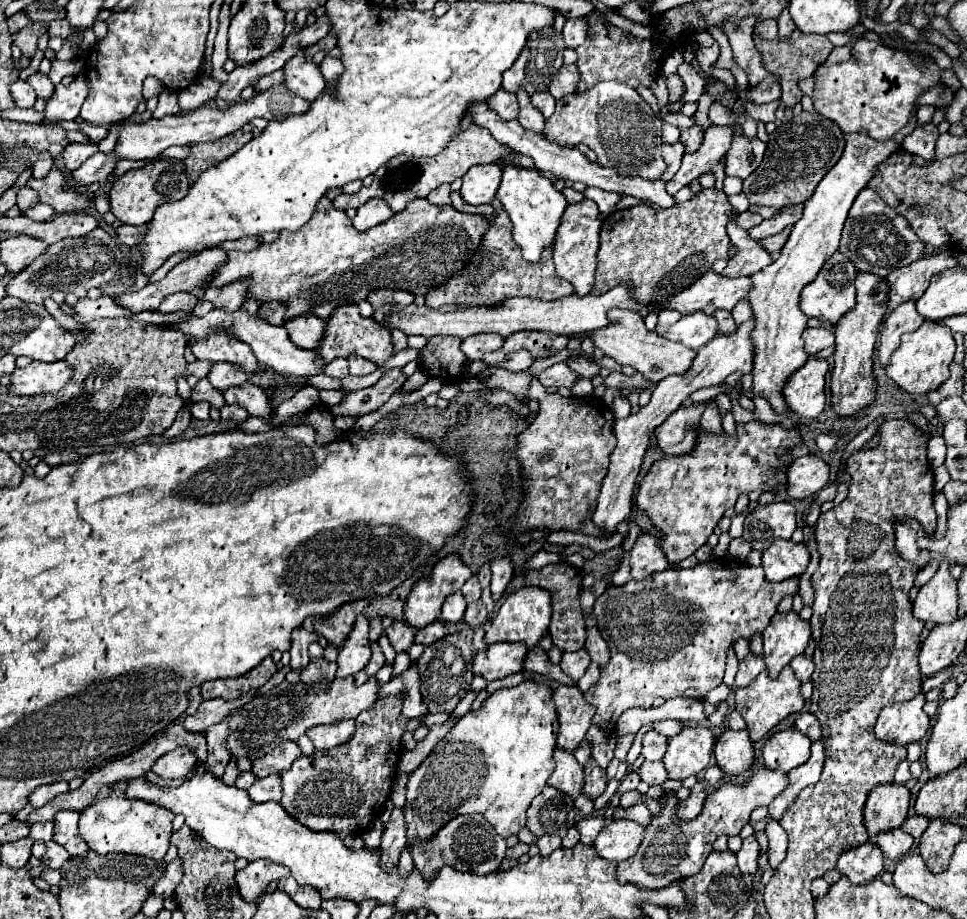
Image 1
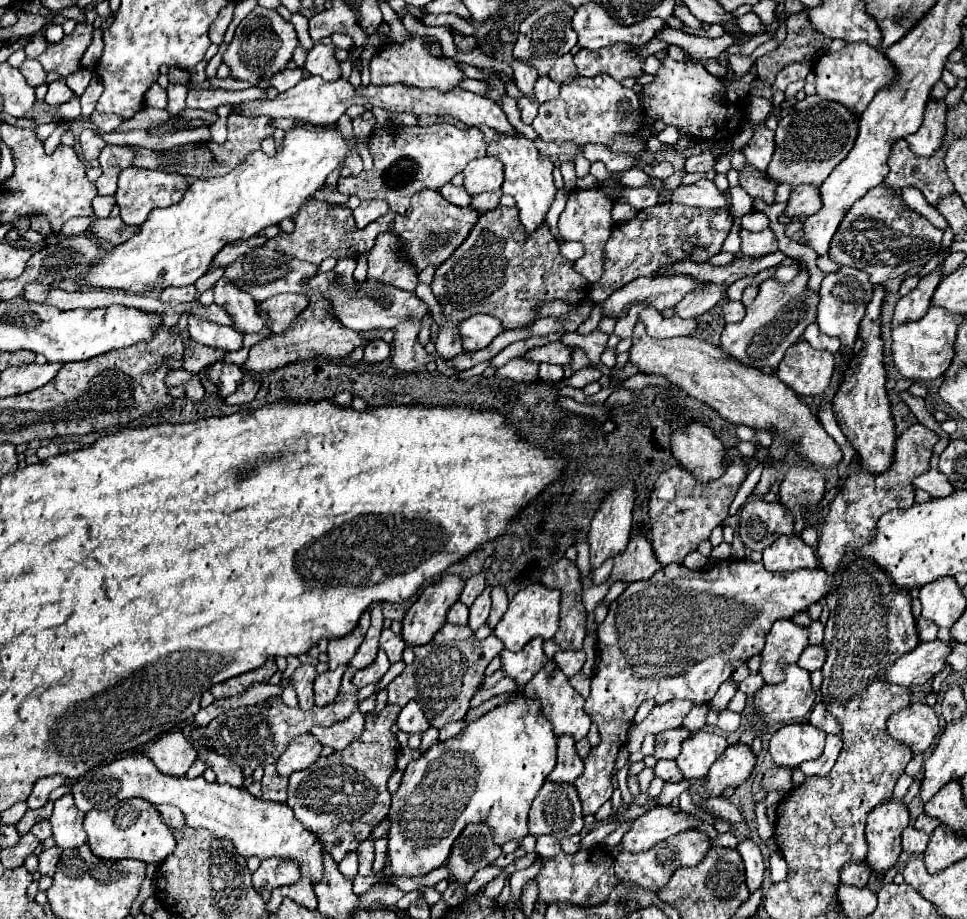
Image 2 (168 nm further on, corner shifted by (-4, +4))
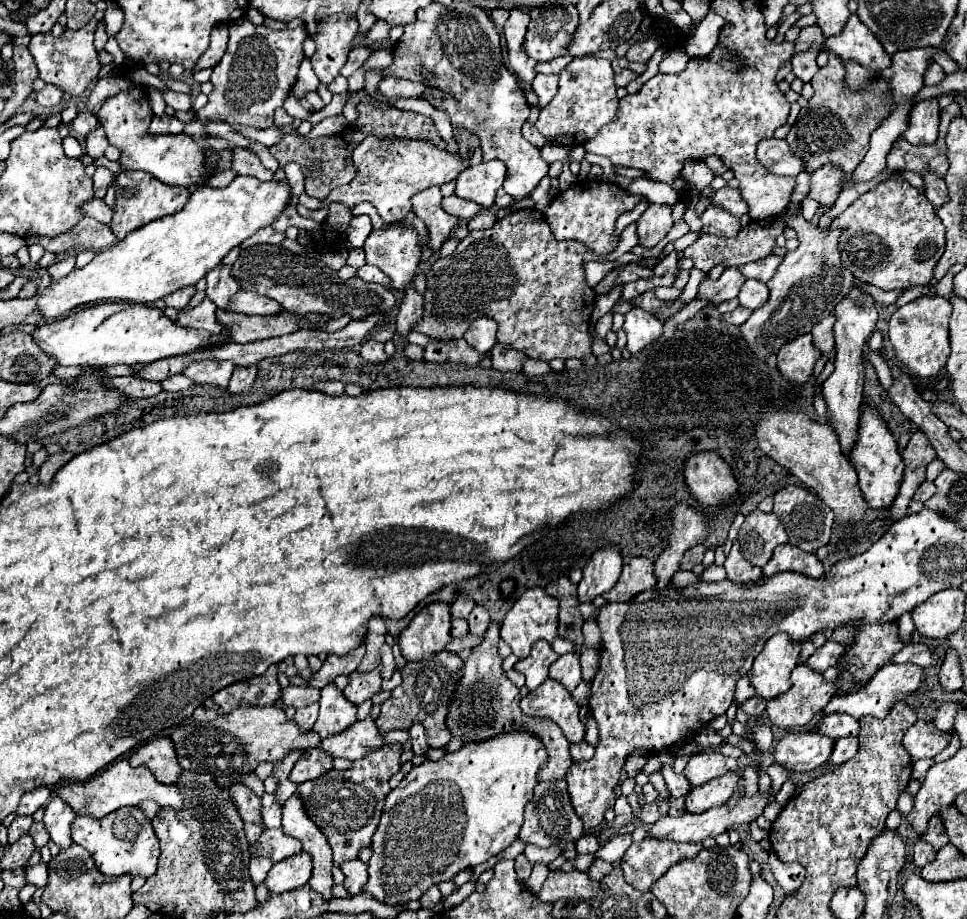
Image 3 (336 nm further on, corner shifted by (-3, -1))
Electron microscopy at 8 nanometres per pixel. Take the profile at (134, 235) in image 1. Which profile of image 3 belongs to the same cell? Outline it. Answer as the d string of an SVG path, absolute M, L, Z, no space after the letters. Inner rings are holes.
M84 217L68 233L58 235L56 239L49 240L48 237L44 236L30 236L25 241L27 246L38 244L46 251L57 254L60 251L70 251L70 249L80 249L80 247L106 249L116 243L116 237L108 225L102 225L96 219Z

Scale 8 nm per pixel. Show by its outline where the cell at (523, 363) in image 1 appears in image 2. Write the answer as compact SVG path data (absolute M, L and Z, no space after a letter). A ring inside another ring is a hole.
M593 330L593 332L587 334L587 336L581 336L581 334L577 334L577 332L565 334L559 342L565 344L565 346L577 346L577 348L581 348L581 350L589 356L591 366L597 368L599 356L601 356L601 352L605 350L607 338L609 338L607 334L603 334L603 332L599 332L599 330Z

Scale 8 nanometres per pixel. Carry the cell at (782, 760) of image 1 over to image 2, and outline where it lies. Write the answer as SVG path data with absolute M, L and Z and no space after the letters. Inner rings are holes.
M809 722L787 724L773 734L769 754L777 766L797 768L801 762L821 756L825 736L825 732L817 730Z

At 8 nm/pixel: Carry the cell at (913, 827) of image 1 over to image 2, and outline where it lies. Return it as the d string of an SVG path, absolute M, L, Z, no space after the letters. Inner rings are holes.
M923 814L923 816L919 816L919 818L915 820L915 828L917 828L917 830L923 830L925 834L931 834L939 824L941 824L941 822L937 822L935 818L931 818L931 816L927 816L927 814Z

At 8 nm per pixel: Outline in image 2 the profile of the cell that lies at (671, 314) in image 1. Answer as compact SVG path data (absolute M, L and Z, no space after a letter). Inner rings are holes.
M709 284L709 288L705 288L705 292L691 292L689 296L685 296L685 300L681 300L681 304L675 306L675 316L697 318L697 316L705 314L721 300L721 292L725 292L725 290L727 288L723 284Z

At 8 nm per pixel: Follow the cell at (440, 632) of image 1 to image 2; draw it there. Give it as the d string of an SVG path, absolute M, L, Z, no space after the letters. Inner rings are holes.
M445 624L437 634L435 634L435 638L431 640L431 642L435 642L435 644L443 644L443 642L449 642L449 640L465 640L465 638L469 638L473 632L471 632L471 628L469 626L457 626L457 624Z

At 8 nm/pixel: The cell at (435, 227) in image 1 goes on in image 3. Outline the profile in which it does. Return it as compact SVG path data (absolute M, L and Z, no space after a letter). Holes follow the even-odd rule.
M428 187L426 191L420 191L412 197L412 211L416 217L420 217L426 227L430 229L430 245L432 251L438 251L440 245L450 237L450 233L458 227L460 219L448 215L442 207L440 207L442 195L438 195L438 187Z

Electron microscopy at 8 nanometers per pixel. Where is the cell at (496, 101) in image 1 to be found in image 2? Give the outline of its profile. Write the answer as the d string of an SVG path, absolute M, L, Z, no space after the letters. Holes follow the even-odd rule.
M519 98L519 100L517 100L517 106L519 106L519 112L521 112L521 120L523 120L525 124L531 124L533 118L537 116L537 108L539 108L537 100L535 100L535 98L533 98L533 100Z

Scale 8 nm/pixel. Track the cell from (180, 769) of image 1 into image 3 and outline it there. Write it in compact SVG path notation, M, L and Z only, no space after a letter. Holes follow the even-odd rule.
M160 737L154 741L148 741L146 745L138 747L130 757L128 763L132 767L144 765L152 771L152 775L162 783L174 783L180 777L180 765L172 747L172 741L168 737Z

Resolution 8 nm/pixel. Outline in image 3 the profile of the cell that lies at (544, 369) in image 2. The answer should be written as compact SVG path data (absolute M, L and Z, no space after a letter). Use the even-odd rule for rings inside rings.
M530 359L524 361L524 369L522 369L526 375L542 375L542 373L548 373L550 371L550 365L544 363L544 361L536 361L536 359Z

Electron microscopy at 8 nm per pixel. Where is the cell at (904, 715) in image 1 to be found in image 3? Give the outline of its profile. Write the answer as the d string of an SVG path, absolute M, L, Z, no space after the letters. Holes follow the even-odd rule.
M916 721L912 729L902 739L904 749L910 753L912 761L932 759L950 743L950 733L942 733L930 721Z

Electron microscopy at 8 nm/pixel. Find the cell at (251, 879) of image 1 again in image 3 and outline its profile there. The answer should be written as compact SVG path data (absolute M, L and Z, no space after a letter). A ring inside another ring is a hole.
M302 851L298 855L274 863L264 883L272 893L286 893L306 885L310 877L312 877L312 857L310 853Z

